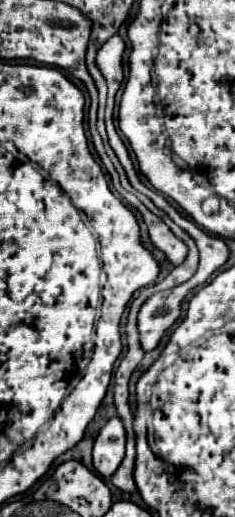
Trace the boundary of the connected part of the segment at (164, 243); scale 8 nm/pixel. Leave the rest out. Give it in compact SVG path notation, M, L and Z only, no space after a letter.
M104 165L106 169L108 169L108 173L110 173L110 177L112 177L112 183L114 183L114 187L116 187L116 191L132 205L132 207L136 207L140 213L142 213L142 219L144 219L144 223L146 223L146 227L148 227L148 237L150 237L150 243L158 249L158 251L162 251L164 255L166 255L166 259L172 263L172 265L180 265L182 261L184 261L184 257L186 257L186 245L164 225L164 221L160 219L160 217L156 217L156 215L152 215L136 197L132 197L132 193L128 193L128 191L124 191L122 187L120 187L120 181L118 181L118 173L114 171L114 167L112 165Z

